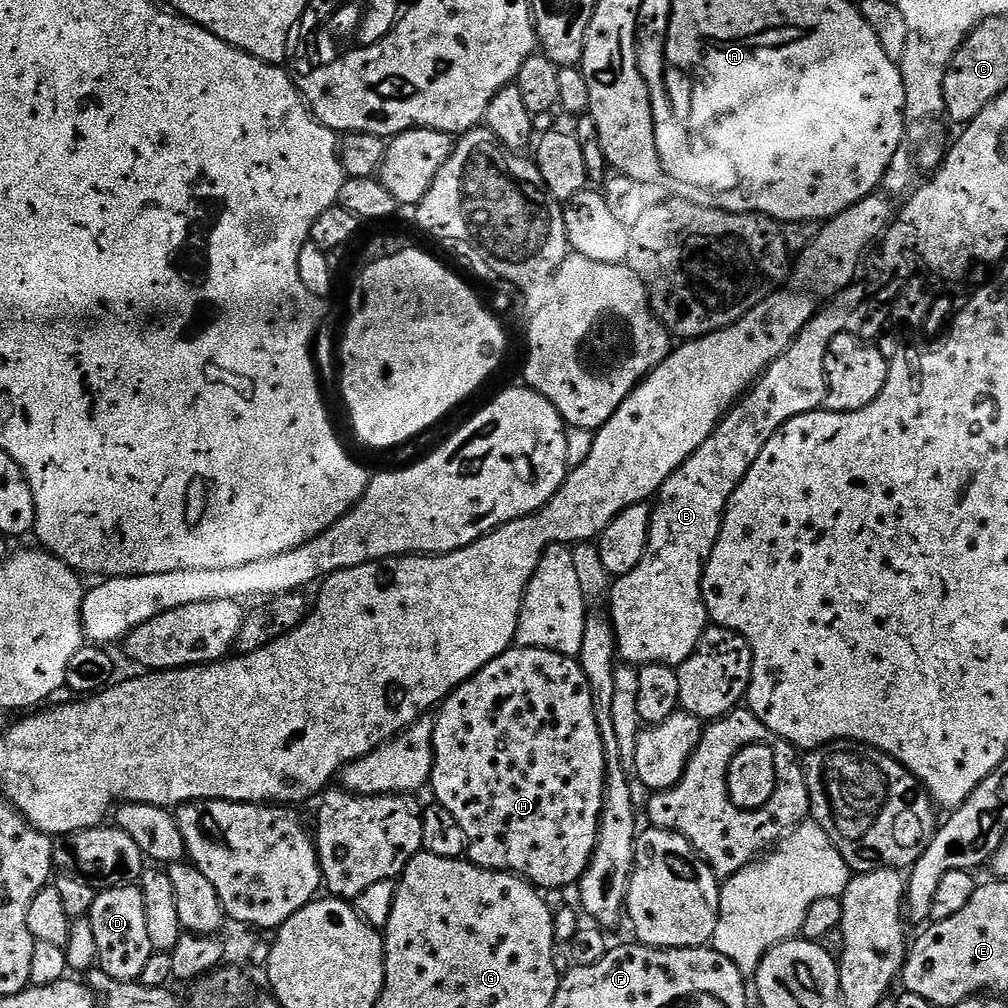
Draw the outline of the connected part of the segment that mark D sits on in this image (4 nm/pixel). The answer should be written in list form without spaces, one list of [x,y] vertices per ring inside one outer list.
[[[123,884],[97,891],[94,906],[86,918],[90,926],[94,926],[99,971],[110,974],[110,978],[115,980],[139,981],[142,970],[146,970],[146,962],[150,962],[153,954],[146,926],[146,902],[142,902],[140,887]]]

